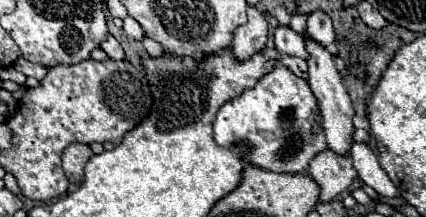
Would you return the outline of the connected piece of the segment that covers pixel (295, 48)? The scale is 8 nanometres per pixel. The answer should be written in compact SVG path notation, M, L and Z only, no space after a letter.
M278 27L274 31L274 43L276 43L276 49L282 51L282 53L308 59L304 37L298 35L298 33L294 33L290 27Z

